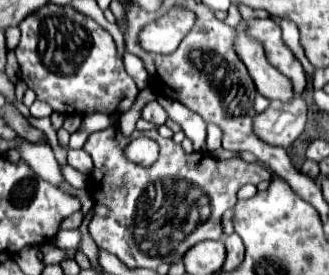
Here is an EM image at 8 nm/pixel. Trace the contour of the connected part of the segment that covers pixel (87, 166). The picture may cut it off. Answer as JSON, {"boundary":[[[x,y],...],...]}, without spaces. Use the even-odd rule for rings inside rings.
{"boundary":[[[69,149],[67,161],[69,161],[69,165],[71,165],[73,169],[77,169],[77,171],[81,171],[81,173],[85,173],[85,175],[91,175],[91,173],[93,173],[93,161],[89,159],[89,155],[87,155],[83,149],[79,149],[79,151]]]}

